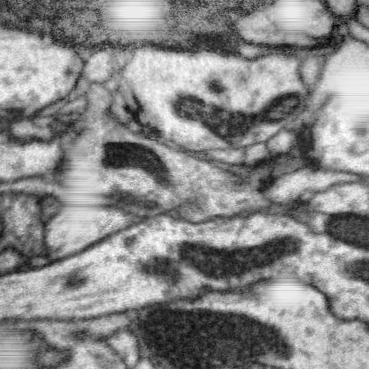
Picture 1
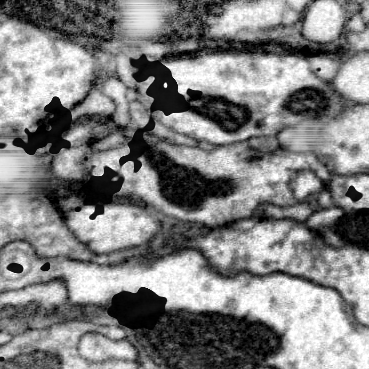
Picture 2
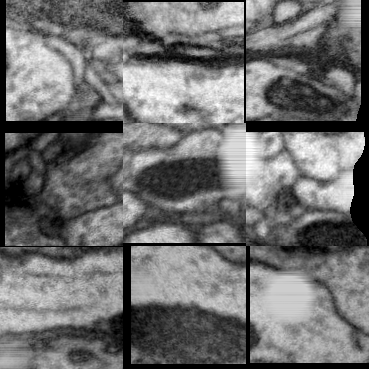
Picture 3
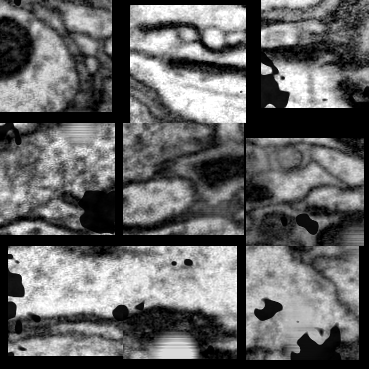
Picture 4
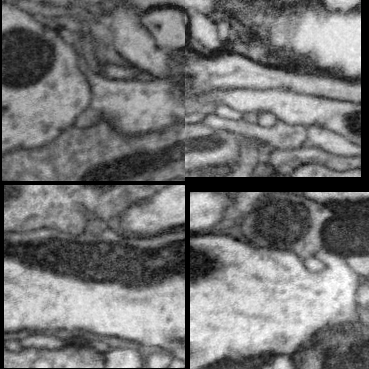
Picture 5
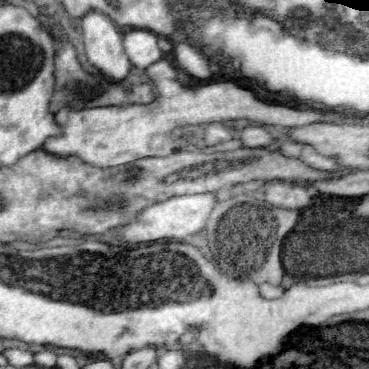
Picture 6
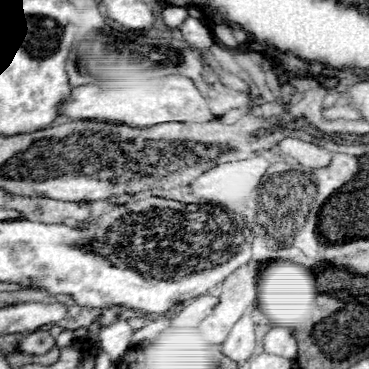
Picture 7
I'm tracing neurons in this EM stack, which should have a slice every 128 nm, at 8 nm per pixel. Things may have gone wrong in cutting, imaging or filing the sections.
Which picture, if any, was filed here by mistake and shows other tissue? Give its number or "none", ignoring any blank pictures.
none

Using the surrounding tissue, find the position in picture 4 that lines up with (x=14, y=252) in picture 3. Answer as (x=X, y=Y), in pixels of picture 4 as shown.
(x=33, y=229)

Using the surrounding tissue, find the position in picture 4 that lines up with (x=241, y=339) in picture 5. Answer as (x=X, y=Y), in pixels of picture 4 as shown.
(x=228, y=322)

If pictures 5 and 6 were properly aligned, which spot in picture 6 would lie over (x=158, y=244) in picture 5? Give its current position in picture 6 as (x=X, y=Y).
(x=134, y=262)

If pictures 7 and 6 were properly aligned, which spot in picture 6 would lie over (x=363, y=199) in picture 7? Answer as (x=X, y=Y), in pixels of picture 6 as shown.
(x=319, y=235)

